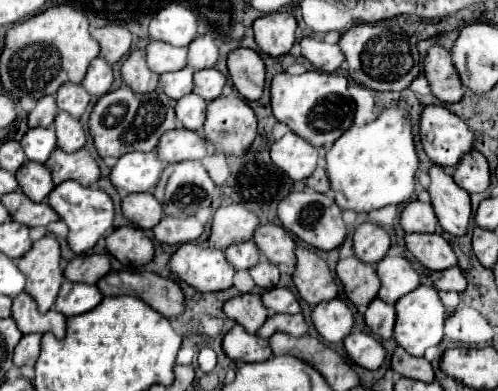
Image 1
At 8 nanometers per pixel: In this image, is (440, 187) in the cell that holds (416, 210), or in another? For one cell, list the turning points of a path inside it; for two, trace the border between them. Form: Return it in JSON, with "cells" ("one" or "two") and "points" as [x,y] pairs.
{"cells":"two","points":[[430,202],[431,205],[433,205],[435,215],[439,220],[440,231]]}

